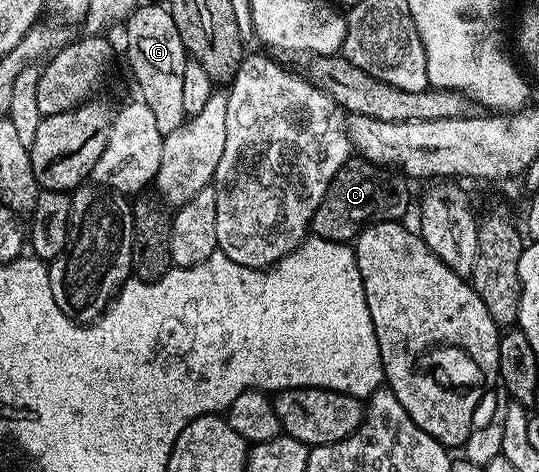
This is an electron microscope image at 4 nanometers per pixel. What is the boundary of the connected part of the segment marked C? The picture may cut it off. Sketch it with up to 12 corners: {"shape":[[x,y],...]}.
{"shape":[[351,158],[312,235],[349,242],[374,217],[404,221],[404,172]]}

